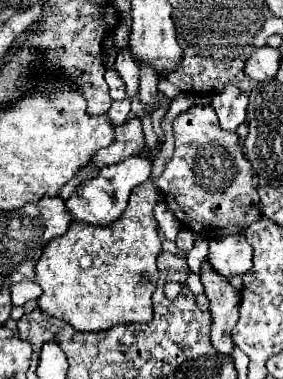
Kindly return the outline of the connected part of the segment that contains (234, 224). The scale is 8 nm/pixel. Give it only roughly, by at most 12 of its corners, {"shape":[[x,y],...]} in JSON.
{"shape":[[213,106],[173,120],[153,182],[215,238],[259,218],[253,168]]}

